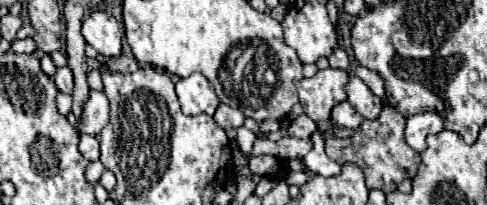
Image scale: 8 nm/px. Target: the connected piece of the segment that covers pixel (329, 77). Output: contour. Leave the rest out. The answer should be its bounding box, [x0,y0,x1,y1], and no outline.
[297,69,349,125]

